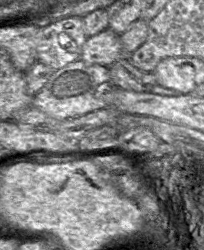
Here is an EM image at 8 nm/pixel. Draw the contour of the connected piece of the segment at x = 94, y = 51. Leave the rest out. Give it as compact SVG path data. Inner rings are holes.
M111 29L88 37L82 47L81 60L88 64L112 65L124 54L121 36Z

